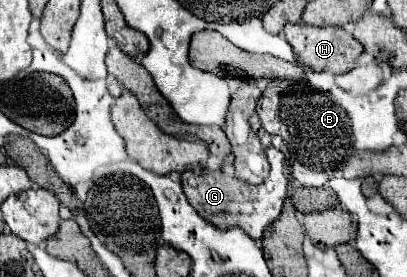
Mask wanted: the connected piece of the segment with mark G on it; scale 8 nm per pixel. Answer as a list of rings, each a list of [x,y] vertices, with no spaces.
[[[268,146],[266,148],[266,156],[270,162],[270,176],[264,184],[258,186],[250,186],[246,182],[240,182],[235,177],[227,176],[222,170],[200,170],[200,172],[184,172],[182,174],[182,188],[186,192],[188,202],[192,204],[192,208],[196,208],[196,212],[200,216],[204,216],[208,222],[216,224],[218,228],[232,228],[232,226],[240,226],[242,230],[246,230],[252,238],[260,238],[264,228],[268,224],[272,224],[282,210],[282,204],[286,200],[286,188],[288,188],[288,180],[284,176],[284,154],[274,148]]]

